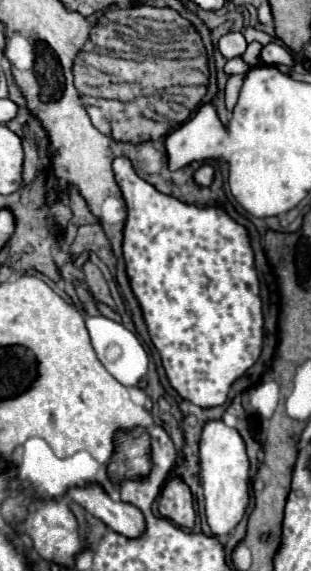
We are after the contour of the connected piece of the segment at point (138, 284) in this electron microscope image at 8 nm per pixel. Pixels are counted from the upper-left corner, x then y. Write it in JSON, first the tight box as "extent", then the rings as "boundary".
{"extent":[113,158,263,408],"boundary":[[[115,158],[113,172],[115,172],[117,184],[123,190],[123,198],[127,202],[127,222],[125,222],[123,230],[123,257],[125,264],[127,264],[127,276],[129,276],[133,294],[143,308],[145,324],[149,328],[149,334],[151,334],[151,340],[153,340],[155,348],[161,354],[167,378],[169,378],[171,386],[181,394],[183,399],[202,408],[221,406],[227,400],[231,384],[249,370],[249,368],[239,368],[239,366],[251,364],[251,360],[255,364],[259,354],[261,354],[261,346],[263,346],[263,312],[261,312],[259,278],[257,278],[257,272],[255,272],[255,256],[253,256],[253,248],[251,248],[251,236],[249,236],[245,226],[237,224],[219,206],[195,206],[195,204],[187,204],[187,202],[181,202],[173,196],[167,196],[167,194],[159,192],[155,186],[151,186],[149,182],[145,182],[143,178],[137,176],[137,172],[133,170],[131,160],[127,160],[127,158]]]}

